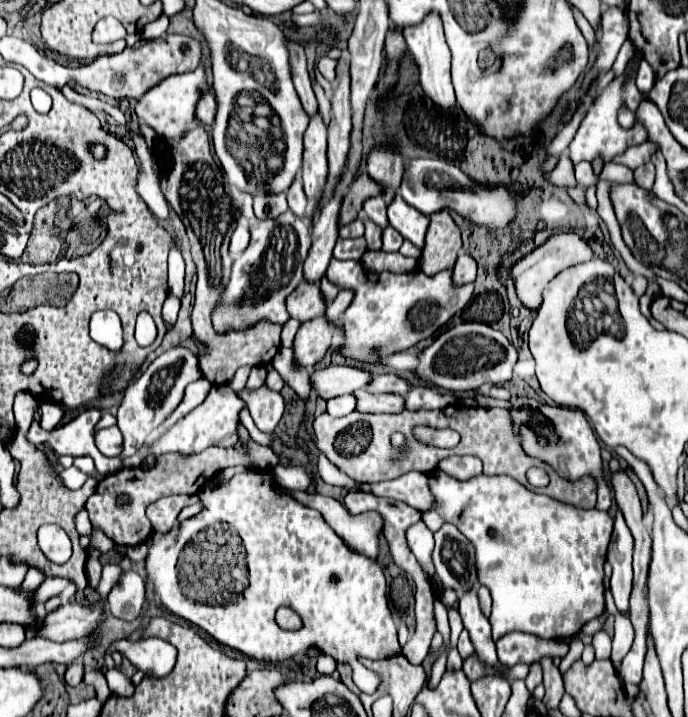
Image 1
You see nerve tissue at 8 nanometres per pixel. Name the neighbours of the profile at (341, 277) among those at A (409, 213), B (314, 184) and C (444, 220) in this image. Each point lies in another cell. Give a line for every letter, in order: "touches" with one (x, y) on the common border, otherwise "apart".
A: apart
B: apart
C: touches (434, 273)

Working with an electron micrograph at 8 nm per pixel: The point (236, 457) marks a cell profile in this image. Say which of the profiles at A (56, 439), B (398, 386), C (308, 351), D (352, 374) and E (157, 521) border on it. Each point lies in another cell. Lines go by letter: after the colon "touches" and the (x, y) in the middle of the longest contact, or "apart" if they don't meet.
A: touches (112, 472)
B: apart
C: apart
D: apart
E: touches (156, 501)

